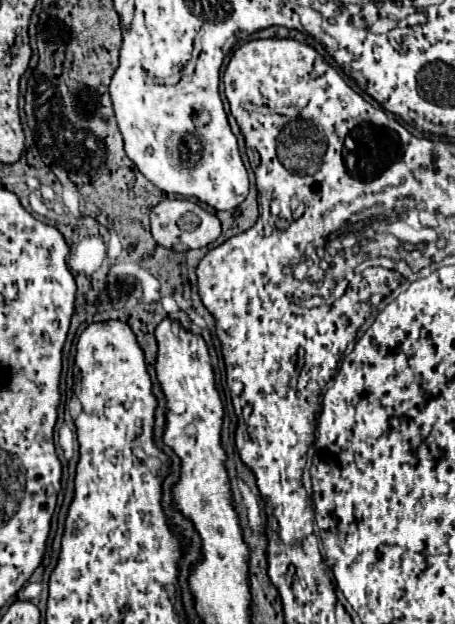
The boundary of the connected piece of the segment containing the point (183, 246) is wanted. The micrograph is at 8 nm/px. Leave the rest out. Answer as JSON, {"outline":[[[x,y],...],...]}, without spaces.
{"outline":[[[166,198],[158,206],[152,208],[150,214],[150,224],[152,224],[152,236],[154,240],[174,252],[188,252],[192,248],[202,248],[212,244],[220,236],[220,220],[200,208],[196,202],[190,202],[186,198]]]}

